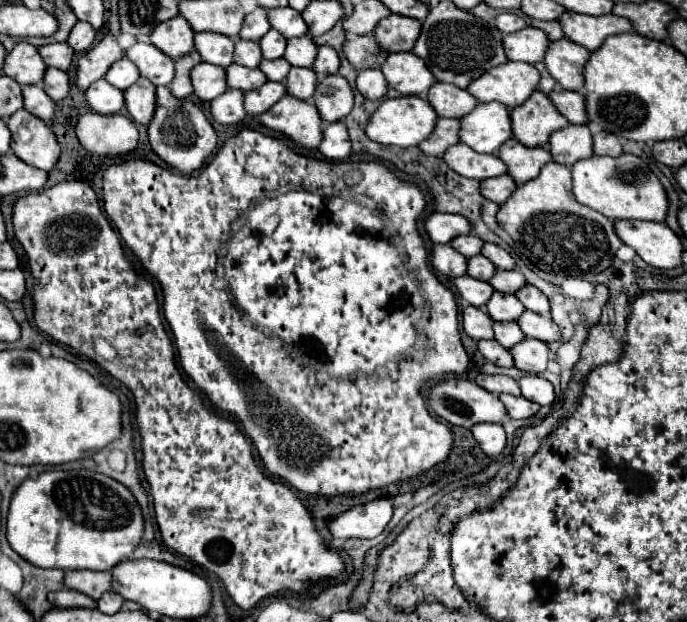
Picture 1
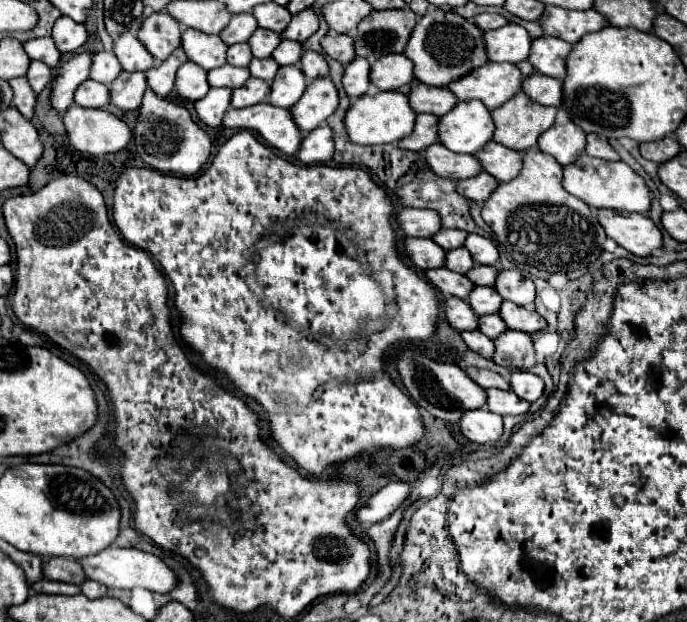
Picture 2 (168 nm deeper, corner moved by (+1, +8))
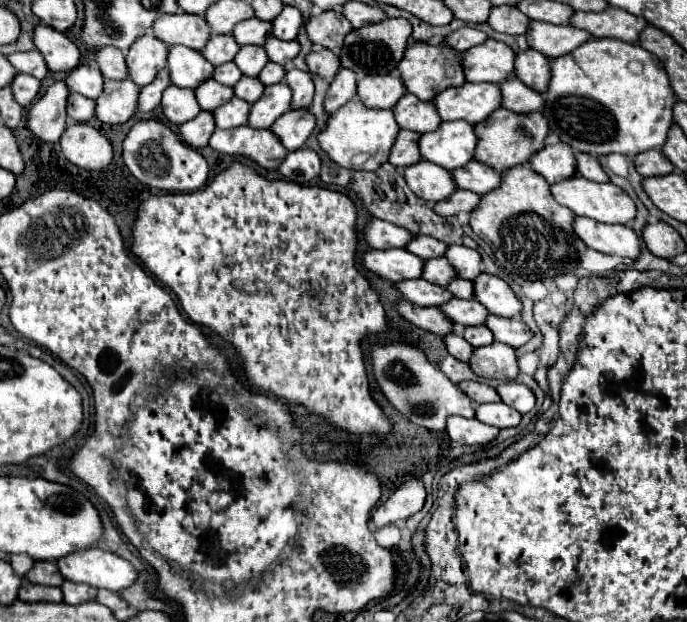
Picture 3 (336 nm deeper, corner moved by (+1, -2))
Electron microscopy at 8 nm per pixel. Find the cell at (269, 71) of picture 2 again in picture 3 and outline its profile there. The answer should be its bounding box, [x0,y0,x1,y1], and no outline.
[234,77,264,103]

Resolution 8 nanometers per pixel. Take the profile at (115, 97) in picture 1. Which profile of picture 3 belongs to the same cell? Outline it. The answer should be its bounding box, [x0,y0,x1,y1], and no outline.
[68,93,96,121]

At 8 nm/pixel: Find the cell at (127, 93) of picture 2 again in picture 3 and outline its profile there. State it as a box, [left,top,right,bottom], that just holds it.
[96,79,140,125]

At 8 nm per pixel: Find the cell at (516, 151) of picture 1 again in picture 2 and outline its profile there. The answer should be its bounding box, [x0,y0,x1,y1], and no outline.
[474,141,522,183]

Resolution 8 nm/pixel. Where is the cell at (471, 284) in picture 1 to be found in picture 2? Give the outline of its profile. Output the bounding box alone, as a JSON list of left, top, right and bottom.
[424,267,474,299]

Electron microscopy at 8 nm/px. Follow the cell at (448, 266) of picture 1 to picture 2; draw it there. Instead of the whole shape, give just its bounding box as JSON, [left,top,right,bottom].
[404,239,446,269]

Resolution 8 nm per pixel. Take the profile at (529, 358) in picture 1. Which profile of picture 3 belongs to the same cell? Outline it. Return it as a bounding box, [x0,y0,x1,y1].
[468,343,520,381]

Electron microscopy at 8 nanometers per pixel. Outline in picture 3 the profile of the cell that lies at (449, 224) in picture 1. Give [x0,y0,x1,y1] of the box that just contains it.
[364,219,416,249]

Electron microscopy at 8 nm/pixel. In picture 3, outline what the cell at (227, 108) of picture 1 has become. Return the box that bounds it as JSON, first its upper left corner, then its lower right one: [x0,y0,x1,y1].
[180,111,216,147]

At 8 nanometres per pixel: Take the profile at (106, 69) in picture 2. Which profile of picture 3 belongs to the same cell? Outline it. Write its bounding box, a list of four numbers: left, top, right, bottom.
[66,65,104,99]

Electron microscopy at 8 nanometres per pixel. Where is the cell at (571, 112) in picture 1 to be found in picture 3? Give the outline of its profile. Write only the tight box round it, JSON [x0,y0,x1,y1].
[500,79,544,113]

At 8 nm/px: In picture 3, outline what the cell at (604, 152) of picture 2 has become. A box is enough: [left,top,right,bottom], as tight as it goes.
[576,153,608,183]

